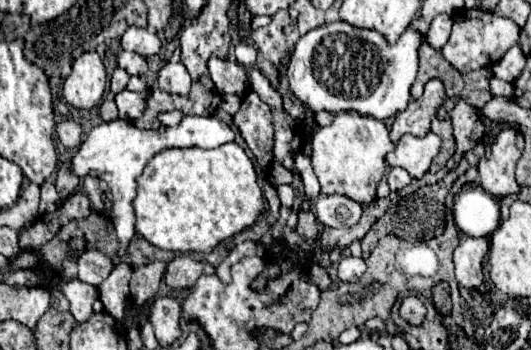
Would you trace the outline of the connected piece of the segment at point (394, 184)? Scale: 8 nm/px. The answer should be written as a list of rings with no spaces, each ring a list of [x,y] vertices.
[[[392,168],[388,172],[388,184],[390,184],[390,190],[402,190],[404,186],[408,186],[412,182],[410,174],[404,170],[404,168]]]

